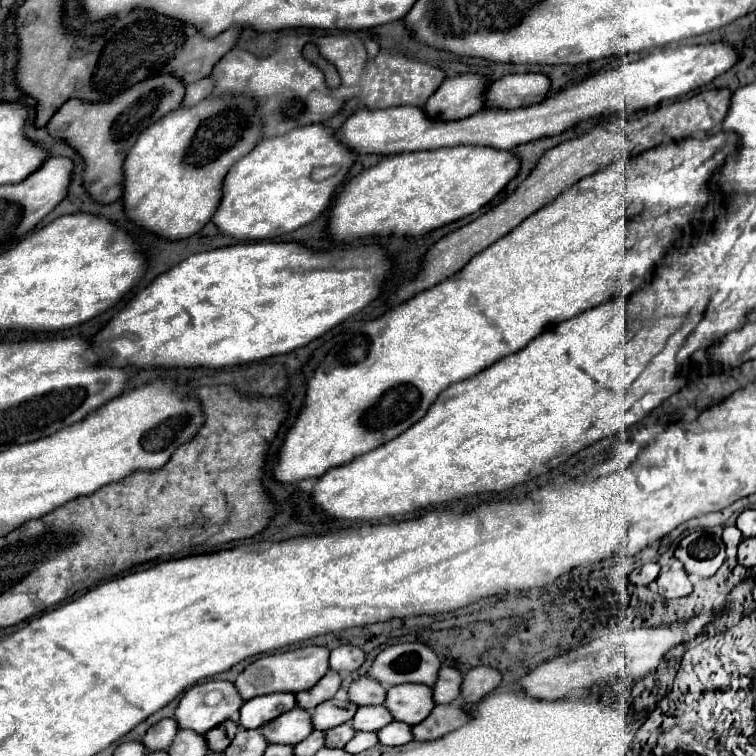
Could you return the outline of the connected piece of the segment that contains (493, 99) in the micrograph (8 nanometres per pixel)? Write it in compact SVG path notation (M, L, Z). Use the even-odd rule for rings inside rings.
M510 74L486 86L484 106L494 110L534 106L546 98L548 88L550 80L542 74Z

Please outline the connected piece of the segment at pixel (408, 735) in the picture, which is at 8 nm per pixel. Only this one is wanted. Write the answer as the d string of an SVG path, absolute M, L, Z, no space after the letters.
M390 722L382 730L378 730L378 742L384 746L402 746L406 742L412 742L412 732L408 724L402 722Z

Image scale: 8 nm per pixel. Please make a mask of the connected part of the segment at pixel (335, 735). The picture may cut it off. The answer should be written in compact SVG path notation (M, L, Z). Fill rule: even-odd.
M350 722L342 724L342 726L336 726L336 728L330 728L324 732L324 740L326 740L326 748L342 748L352 736L354 736L354 728L350 726Z

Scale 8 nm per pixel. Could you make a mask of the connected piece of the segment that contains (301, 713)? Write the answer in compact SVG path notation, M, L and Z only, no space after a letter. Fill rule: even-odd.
M292 708L290 712L284 712L278 716L278 720L270 720L270 724L264 724L260 728L262 736L268 744L298 744L312 732L310 714L302 708Z

